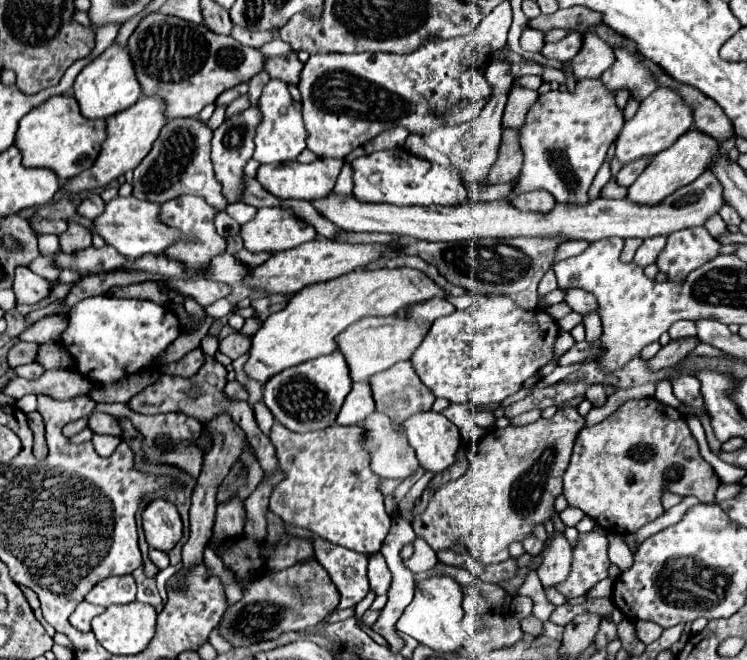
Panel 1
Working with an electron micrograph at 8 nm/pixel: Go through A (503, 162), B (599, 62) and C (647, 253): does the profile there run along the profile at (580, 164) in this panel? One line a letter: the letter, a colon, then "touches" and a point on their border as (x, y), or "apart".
A: touches (522, 163)
B: touches (588, 78)
C: apart

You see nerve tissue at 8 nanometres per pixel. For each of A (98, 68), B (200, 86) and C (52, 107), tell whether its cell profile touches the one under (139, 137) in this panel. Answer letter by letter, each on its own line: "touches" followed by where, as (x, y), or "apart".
A: touches (124, 109)
B: touches (161, 100)
C: touches (95, 159)

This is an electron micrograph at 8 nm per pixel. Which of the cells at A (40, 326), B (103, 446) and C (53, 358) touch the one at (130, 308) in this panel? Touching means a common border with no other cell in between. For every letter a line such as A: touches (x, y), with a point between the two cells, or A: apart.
A: touches (65, 329)
B: apart
C: touches (69, 353)

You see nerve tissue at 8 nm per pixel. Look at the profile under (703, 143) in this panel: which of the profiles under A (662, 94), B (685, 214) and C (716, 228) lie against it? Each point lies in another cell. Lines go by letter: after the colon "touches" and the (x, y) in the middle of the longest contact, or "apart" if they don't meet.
A: touches (673, 143)
B: touches (667, 195)
C: apart

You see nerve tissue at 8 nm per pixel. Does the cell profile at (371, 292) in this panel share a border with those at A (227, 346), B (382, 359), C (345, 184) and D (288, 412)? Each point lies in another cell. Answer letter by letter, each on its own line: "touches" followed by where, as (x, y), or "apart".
A: touches (250, 346)
B: touches (358, 322)
C: apart
D: touches (298, 364)

